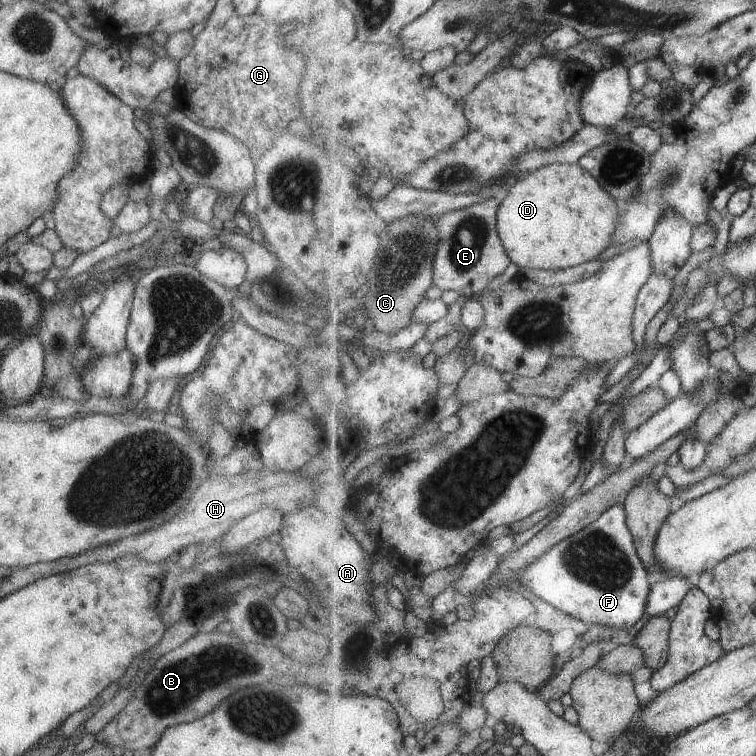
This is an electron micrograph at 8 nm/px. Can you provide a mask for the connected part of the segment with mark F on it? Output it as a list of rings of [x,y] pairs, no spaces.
[[[615,504],[601,514],[595,522],[591,522],[587,528],[557,542],[553,548],[541,554],[534,564],[525,568],[525,572],[521,574],[518,581],[522,586],[521,590],[526,593],[535,593],[535,596],[543,598],[555,608],[590,624],[611,626],[617,630],[636,626],[645,614],[645,606],[647,606],[652,585],[649,584],[648,568],[637,552],[627,518],[626,506]]]

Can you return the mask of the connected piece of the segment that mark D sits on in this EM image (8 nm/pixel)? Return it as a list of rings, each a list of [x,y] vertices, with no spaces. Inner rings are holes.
[[[551,163],[522,176],[503,196],[498,232],[513,263],[530,269],[566,269],[595,260],[611,246],[619,202],[581,165]]]

